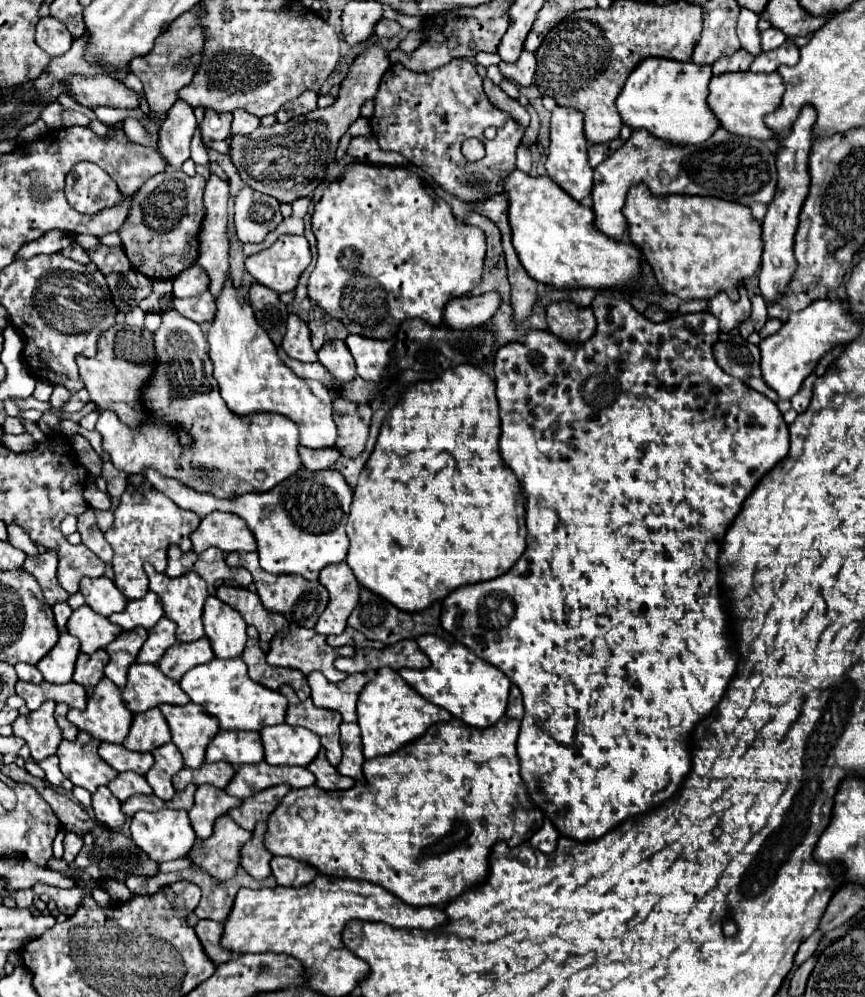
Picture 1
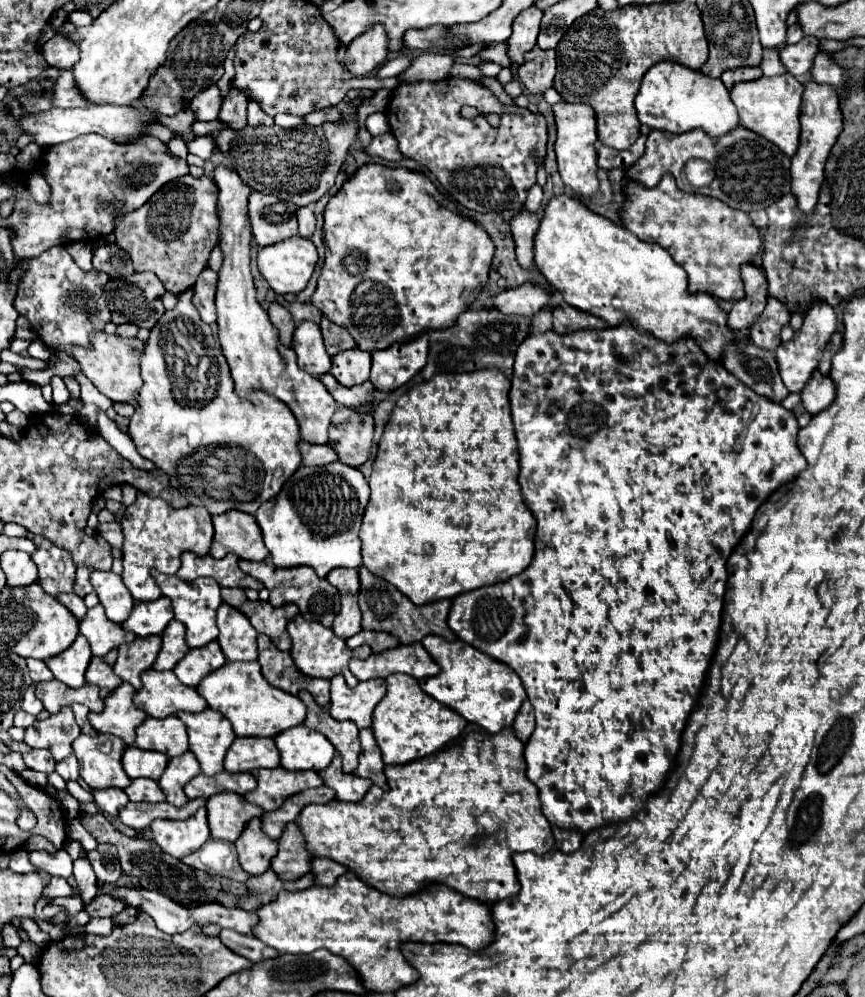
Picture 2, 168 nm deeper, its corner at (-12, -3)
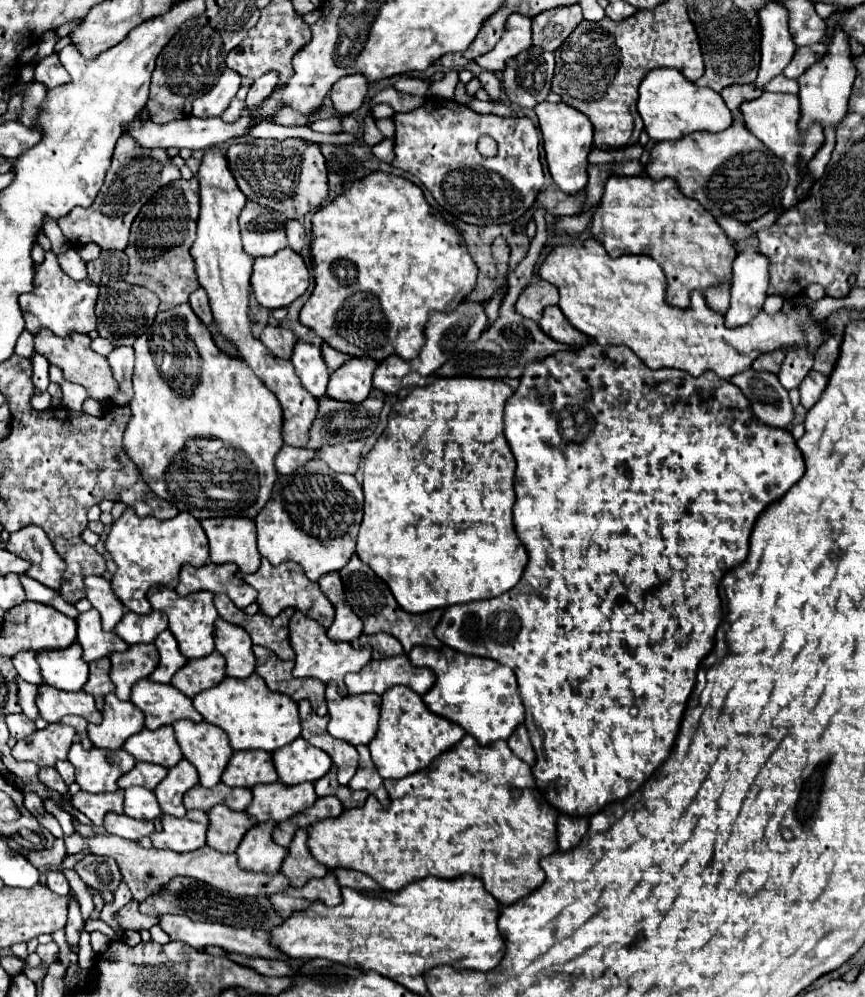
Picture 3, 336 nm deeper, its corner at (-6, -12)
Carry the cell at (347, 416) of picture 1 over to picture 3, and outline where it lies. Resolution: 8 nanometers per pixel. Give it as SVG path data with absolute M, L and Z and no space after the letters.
M345 441L333 447L327 445L327 449L321 449L317 455L337 473L355 473L359 467L361 449L363 441Z

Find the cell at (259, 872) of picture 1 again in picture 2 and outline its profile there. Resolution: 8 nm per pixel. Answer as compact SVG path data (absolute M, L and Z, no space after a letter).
M287 824L279 838L279 852L271 860L271 870L281 876L283 882L297 880L309 872L309 860L313 856L305 850L305 840L297 824Z

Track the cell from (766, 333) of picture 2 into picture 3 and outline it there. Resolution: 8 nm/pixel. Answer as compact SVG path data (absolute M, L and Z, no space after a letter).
M771 353L771 355L767 355L767 357L755 359L755 361L753 361L753 369L759 369L759 371L771 371L771 373L779 373L783 359L785 359L785 353Z

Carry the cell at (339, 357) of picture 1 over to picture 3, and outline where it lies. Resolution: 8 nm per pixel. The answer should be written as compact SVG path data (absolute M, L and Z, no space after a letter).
M357 357L341 365L329 379L327 395L337 401L361 403L373 389L373 371L379 361L371 357Z

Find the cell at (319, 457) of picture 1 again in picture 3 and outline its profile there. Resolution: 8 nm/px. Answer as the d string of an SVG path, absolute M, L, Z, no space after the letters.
M283 445L275 457L275 469L279 475L291 475L299 465L305 465L315 455L317 453L311 453L309 449L303 449L303 447Z

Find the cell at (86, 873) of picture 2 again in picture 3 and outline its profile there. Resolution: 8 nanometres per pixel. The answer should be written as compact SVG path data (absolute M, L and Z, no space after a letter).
M73 901L69 905L69 919L65 925L65 939L67 939L69 947L75 947L79 943L79 933L83 931L83 927L85 927L85 923L83 923L81 913L79 913L79 903Z

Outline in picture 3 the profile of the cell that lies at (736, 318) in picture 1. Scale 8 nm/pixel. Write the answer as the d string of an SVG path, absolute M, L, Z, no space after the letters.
M747 245L733 261L733 283L731 283L731 305L727 309L727 325L737 327L749 323L761 309L767 297L769 259L763 253Z

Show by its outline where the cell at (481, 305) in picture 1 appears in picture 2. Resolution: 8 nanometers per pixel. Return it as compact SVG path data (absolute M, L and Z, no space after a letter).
M523 284L513 290L503 290L497 294L495 308L501 314L517 314L517 316L533 316L543 306L547 306L547 292L535 284Z

